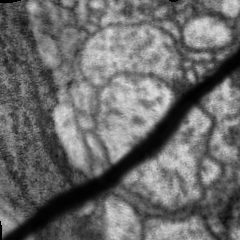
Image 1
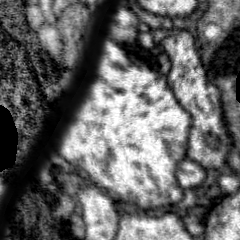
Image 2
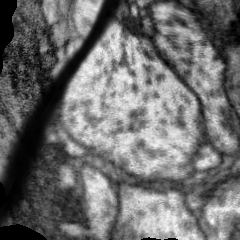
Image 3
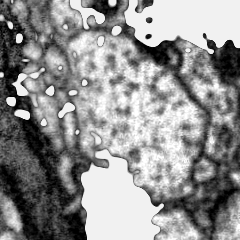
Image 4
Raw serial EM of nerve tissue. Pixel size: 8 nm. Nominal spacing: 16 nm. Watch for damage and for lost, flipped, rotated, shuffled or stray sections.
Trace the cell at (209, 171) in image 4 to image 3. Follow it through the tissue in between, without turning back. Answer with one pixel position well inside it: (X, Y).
(209, 159)

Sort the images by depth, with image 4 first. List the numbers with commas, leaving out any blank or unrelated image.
4, 2, 1, 3

